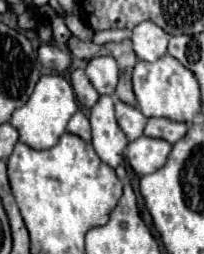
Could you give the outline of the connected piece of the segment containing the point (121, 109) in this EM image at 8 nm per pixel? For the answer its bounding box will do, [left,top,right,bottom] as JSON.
[116,101,146,141]

